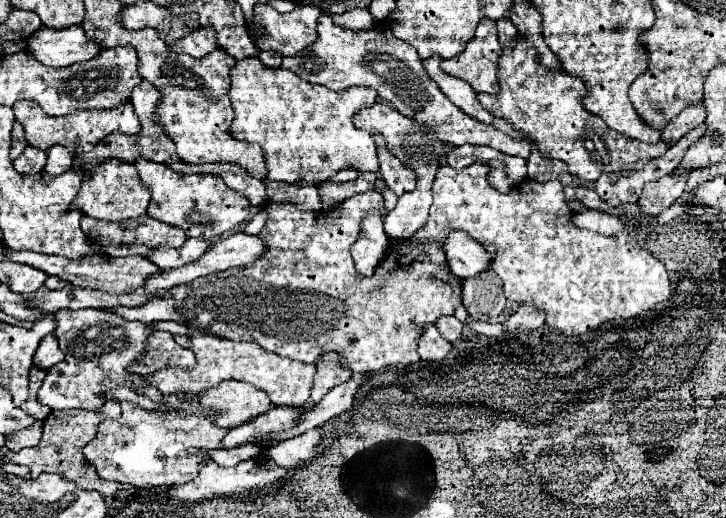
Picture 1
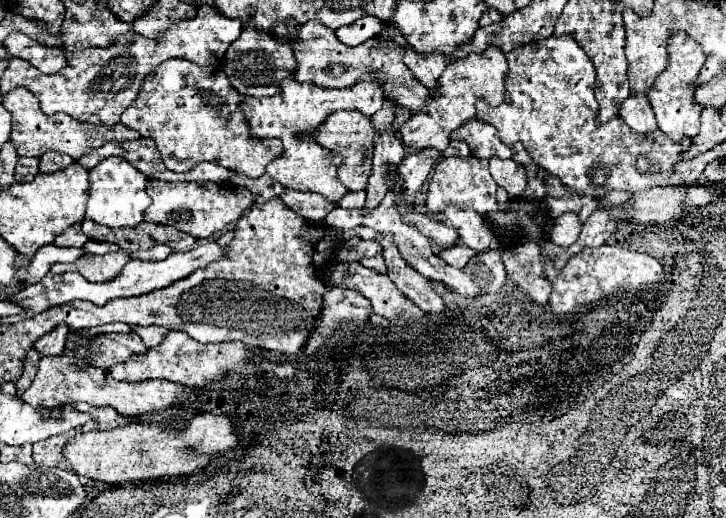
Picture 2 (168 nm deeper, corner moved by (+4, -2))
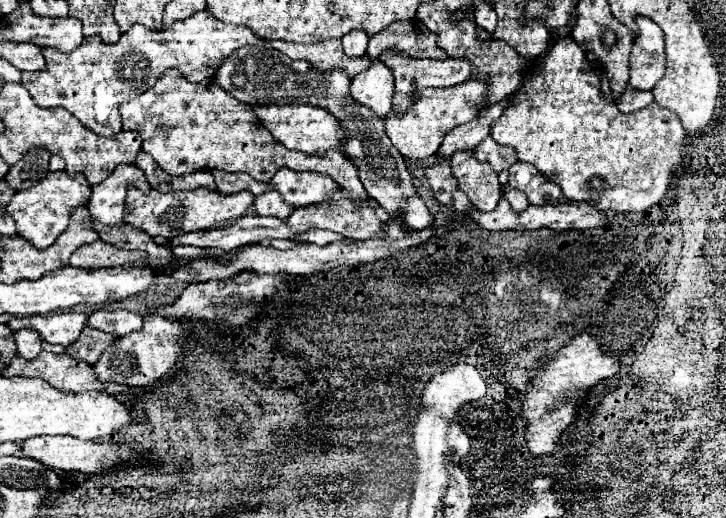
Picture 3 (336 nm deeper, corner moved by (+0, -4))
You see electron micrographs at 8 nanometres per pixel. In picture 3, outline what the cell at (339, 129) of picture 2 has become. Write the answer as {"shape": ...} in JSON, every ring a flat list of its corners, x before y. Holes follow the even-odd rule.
{"shape":[[256,106,256,118,262,122,268,132,272,132,274,140,280,140,288,150,300,150,306,154,320,152,324,154,328,148,342,148,346,138,346,128,326,110,312,106]]}

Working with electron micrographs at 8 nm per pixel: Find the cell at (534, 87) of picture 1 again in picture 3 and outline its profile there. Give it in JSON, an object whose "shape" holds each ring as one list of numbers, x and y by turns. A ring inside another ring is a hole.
{"shape":[[572,38,558,40,550,48,544,62,546,64,542,66,542,70,512,96,512,106,508,106,504,114,494,122,490,136,502,146,512,146,520,162,536,164,536,168,550,182,560,186,566,200,588,202,596,206,596,210,600,212,616,212,616,214,644,212,652,208,654,202,660,200,660,192,664,192,664,184,668,184,668,176,676,176,672,168,680,164,682,152,686,146,686,130,684,126,680,126,678,116,672,110,660,108,658,104,652,104,648,110,644,108,636,112,636,118,632,114,622,114,612,100,602,96,600,76,594,64,591,62,590,66,588,58],[554,94,572,94,572,98,554,98],[520,96,540,96,540,98,520,98],[542,96,548,96,548,98,542,98],[666,134,670,136,670,142,662,142],[594,178,602,180,602,188,596,190,592,186]]}

